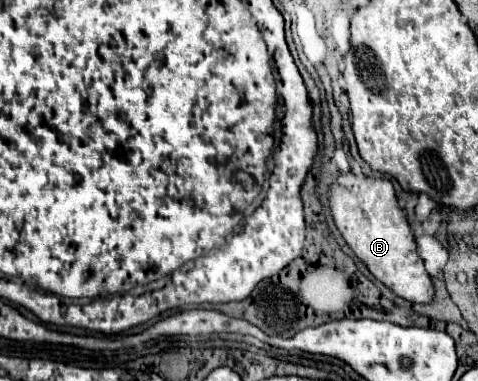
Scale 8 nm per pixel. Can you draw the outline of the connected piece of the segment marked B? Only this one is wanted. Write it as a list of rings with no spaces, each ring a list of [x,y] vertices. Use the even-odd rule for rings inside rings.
[[[341,173],[331,187],[331,211],[337,229],[345,237],[353,253],[367,265],[371,275],[389,287],[397,297],[411,303],[431,303],[435,289],[423,259],[417,253],[415,235],[403,209],[397,203],[393,185],[389,179],[355,177],[353,173]]]

